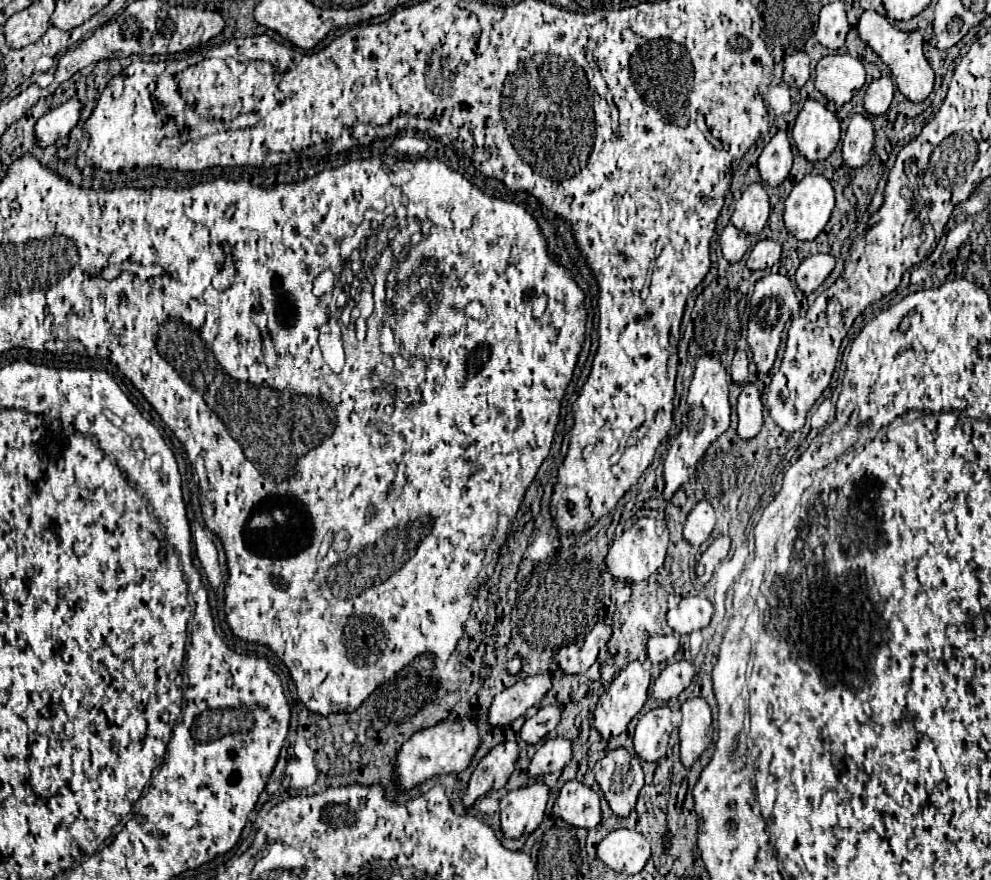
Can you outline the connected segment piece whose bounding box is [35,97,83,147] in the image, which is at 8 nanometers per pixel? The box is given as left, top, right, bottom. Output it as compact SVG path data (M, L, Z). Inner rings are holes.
M71 97L63 105L45 113L35 125L39 145L47 147L47 145L53 145L57 139L67 137L79 123L81 109L83 109L83 103L79 101L79 97Z

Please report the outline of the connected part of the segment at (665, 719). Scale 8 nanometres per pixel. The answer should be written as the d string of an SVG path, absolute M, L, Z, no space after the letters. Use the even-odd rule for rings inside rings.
M667 705L651 709L637 723L637 729L633 735L635 753L645 761L661 759L667 751L671 731L673 731L671 709Z

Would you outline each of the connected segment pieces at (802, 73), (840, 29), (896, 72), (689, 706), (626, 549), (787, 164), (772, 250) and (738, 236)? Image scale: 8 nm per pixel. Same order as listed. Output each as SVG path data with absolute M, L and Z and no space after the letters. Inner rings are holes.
M799 51L791 57L785 59L785 71L783 71L783 81L791 89L801 89L809 79L809 57Z
M833 1L821 7L819 23L817 23L817 39L827 49L841 49L845 43L845 37L849 33L849 23L845 15L845 5L841 1Z
M869 9L861 15L861 19L857 23L857 31L859 31L861 41L865 41L881 57L881 61L889 67L899 91L909 101L925 101L931 95L935 75L923 55L923 35L919 31L911 31L911 33L899 31L887 21L887 17L879 15L873 9Z
M689 699L681 705L683 721L679 725L679 743L681 743L681 763L691 767L701 753L711 745L711 709L705 699Z
M641 517L633 527L623 531L621 537L617 537L609 549L609 555L605 559L607 569L613 573L613 577L623 579L623 581L643 581L649 575L653 575L665 559L669 543L669 527L667 521L663 519L653 519L653 517Z
M777 131L777 135L765 145L763 153L759 155L759 173L763 183L777 187L787 179L793 163L793 153L791 153L791 143L787 139L785 131Z
M761 239L757 241L757 245L753 247L749 259L747 259L747 267L751 271L755 269L771 269L781 257L781 243L773 241L773 239Z
M727 225L719 237L721 249L723 249L723 257L729 263L737 263L743 259L745 251L747 251L747 233L739 231L735 225Z

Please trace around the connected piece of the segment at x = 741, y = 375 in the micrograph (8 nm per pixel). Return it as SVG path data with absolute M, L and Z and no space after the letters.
M737 351L735 353L735 359L731 363L731 377L735 383L743 383L745 377L747 377L747 365L749 365L749 357L745 351Z

